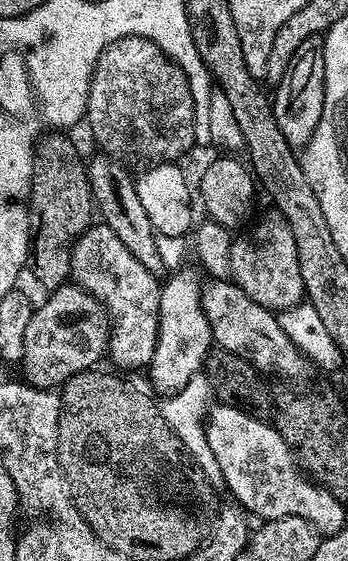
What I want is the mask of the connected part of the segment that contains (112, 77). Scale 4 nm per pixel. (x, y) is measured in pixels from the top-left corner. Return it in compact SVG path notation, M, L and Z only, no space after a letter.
M124 38L101 53L91 80L88 122L98 147L118 160L177 160L195 146L193 101L185 73L149 38Z

